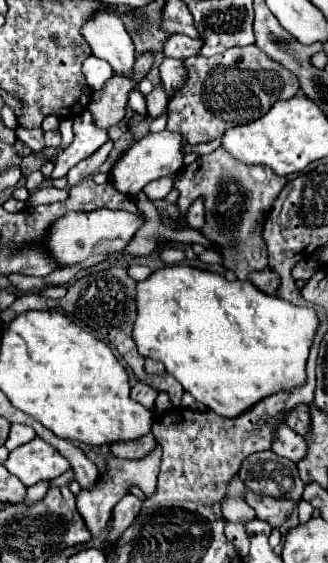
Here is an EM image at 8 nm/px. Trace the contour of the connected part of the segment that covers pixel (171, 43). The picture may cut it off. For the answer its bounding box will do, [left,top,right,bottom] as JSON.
[164,35,204,59]

